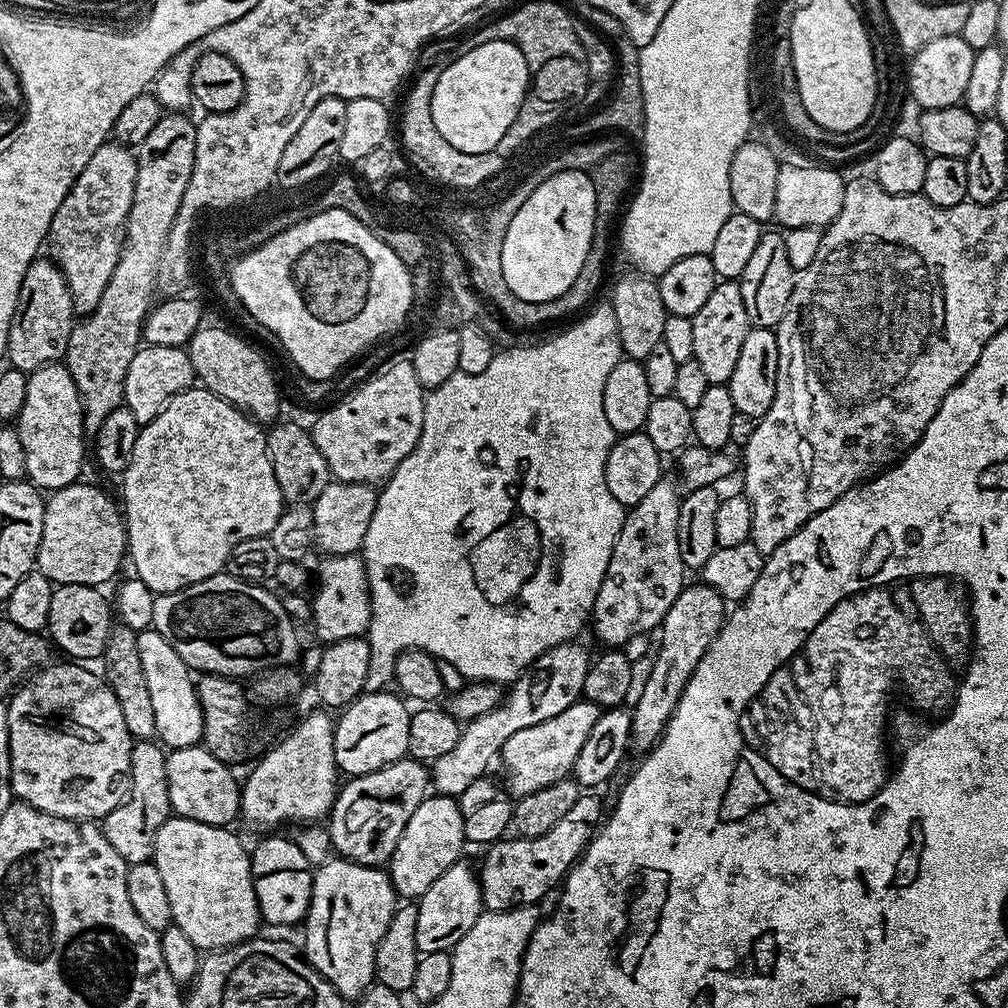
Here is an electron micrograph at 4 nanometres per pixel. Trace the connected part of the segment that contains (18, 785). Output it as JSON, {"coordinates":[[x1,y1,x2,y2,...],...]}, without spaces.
{"coordinates":[[80,662,64,663,68,664,49,663,33,672,7,701,10,726,6,761,8,780,17,801,58,818,100,822,124,801,130,787,134,738,126,730,122,706,118,706,118,698,114,698,114,690,110,690,103,675]]}

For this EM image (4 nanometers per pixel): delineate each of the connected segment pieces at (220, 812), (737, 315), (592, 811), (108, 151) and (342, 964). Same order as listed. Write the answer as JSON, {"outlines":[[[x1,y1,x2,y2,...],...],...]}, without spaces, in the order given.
{"outlines":[[[203,746,194,748,174,748,167,753,166,778,168,797,172,812,185,816,194,822,206,822,219,828,231,825,232,819,240,816,241,781,236,780,233,769,224,764]],[[726,280,717,283,714,294,706,298,702,310,691,316,694,326,694,354,692,359,702,366,709,384,727,385,729,378,734,374,734,366,738,366,738,354,742,354,742,342,746,342,746,334,750,327,746,318,746,302,742,302,742,290,736,280]],[[581,794,578,802,574,802,574,806,570,806,565,816,550,826,546,834,538,834,538,838,526,836,497,840,485,851,488,853,484,861,478,864,478,879,487,911,509,911,512,908,539,905,539,900,563,881,572,865,584,855,589,840,602,823,600,804,592,796,595,795]],[[107,140,94,152,86,171,78,176,54,214,46,248,52,251,50,259,68,284,72,307,77,313,87,314,98,306,98,298,106,290,114,266,118,266,136,181,137,162,133,151,127,145]],[[329,858,315,869,308,915,302,921,302,952,345,1001,359,1000,376,980,376,944,397,907,396,888,383,867]]]}

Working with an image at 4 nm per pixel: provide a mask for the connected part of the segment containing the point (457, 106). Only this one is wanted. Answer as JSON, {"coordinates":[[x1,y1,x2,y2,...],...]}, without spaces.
{"coordinates":[[487,40,484,45,475,46,468,54,450,61,440,68,440,77,434,86,434,94,430,102,430,110,434,114,434,126,438,126,438,134,454,146,454,150,462,150,466,154,486,154,494,152,501,141,507,127,514,122,519,108,524,104,528,94,530,73,522,50,509,40]]}

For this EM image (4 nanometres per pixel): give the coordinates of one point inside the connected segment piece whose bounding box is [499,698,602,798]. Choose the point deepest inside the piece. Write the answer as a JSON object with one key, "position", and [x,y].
{"position":[537,757]}

